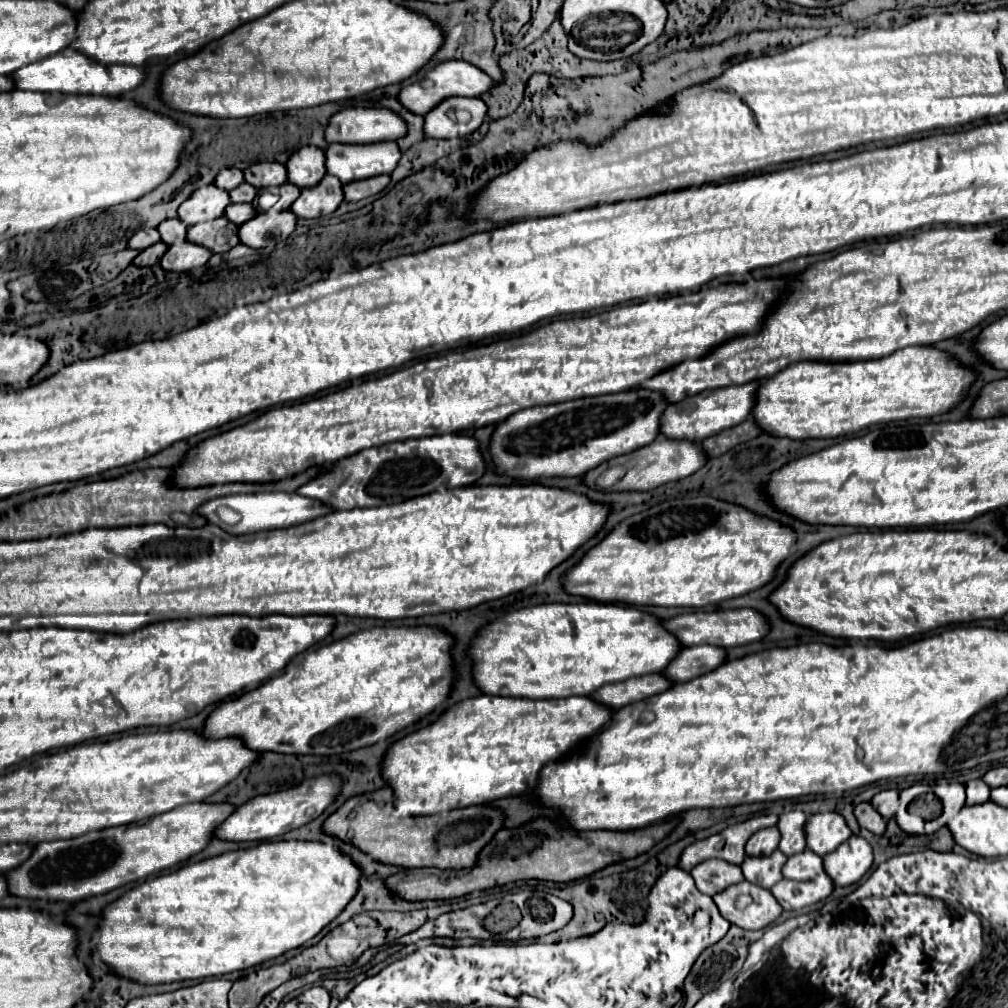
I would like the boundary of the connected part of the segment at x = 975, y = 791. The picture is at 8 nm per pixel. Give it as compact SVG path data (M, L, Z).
M979 779L979 781L969 781L969 783L965 785L965 795L967 795L965 805L985 803L985 801L989 801L989 793L991 793L991 787L985 785L981 779Z

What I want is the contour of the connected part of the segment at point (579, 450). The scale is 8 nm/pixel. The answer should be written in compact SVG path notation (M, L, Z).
M645 389L585 397L585 399L565 401L557 405L531 407L529 411L519 411L517 415L511 415L509 419L497 423L489 443L491 461L495 465L497 475L523 479L523 481L535 481L541 477L577 477L611 457L625 455L657 439L657 415L661 415L665 407L667 403L663 401L661 395Z

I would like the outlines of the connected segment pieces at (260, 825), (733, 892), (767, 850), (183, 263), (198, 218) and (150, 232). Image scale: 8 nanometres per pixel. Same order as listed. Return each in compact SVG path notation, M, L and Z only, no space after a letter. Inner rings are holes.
M315 777L309 781L303 781L299 787L285 789L279 793L269 795L257 795L249 799L247 803L239 805L221 825L215 827L215 837L223 841L267 841L277 835L283 835L287 831L293 831L315 817L319 817L335 799L339 793L339 779L337 777Z
M737 883L713 897L719 913L731 923L741 929L763 929L773 923L781 915L781 905L773 899L769 889L751 885L751 883ZM737 895L751 895L751 903L745 909L735 909L733 901Z
M767 827L757 831L745 845L745 853L749 857L759 857L759 855L771 855L777 849L779 843L779 831L777 827Z
M189 241L173 243L161 257L161 267L165 271L179 271L179 273L191 271L191 269L207 263L209 257L211 257L211 251L207 247L201 247L201 245L195 245Z
M213 185L199 187L189 199L185 199L179 207L179 219L189 227L201 223L205 219L217 219L223 215L229 205L229 193L221 191Z
M143 227L143 229L139 229L139 231L129 239L129 243L127 243L127 245L129 245L131 249L141 251L141 249L149 247L153 241L159 241L157 231L155 231L155 229L149 229L149 227Z

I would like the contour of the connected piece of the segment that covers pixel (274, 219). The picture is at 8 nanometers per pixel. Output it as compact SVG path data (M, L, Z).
M265 211L239 225L239 241L247 247L259 249L285 241L295 229L297 217L291 211Z

